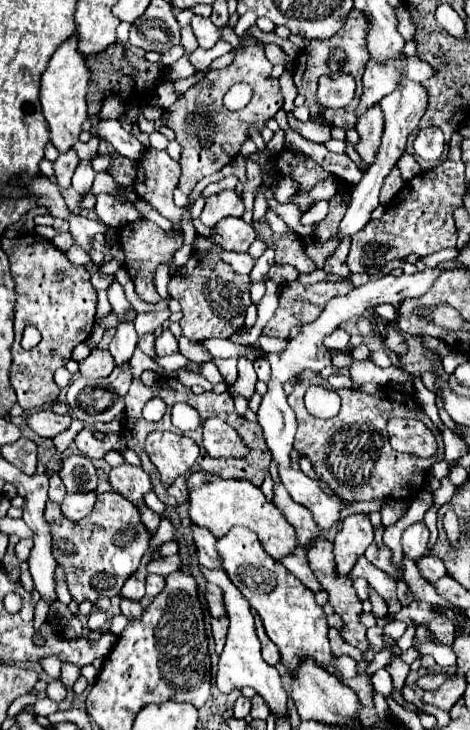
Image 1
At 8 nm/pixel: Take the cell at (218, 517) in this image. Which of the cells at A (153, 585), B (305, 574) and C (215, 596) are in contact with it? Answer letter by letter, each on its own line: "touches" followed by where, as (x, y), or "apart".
A: apart
B: touches (290, 553)
C: apart

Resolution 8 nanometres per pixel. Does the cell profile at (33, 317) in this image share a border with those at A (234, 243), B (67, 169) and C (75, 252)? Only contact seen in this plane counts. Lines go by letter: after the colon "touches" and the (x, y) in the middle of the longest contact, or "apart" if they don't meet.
A: apart
B: apart
C: touches (71, 262)

